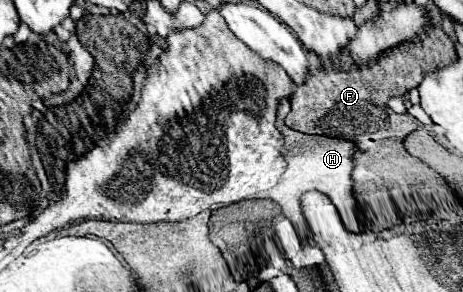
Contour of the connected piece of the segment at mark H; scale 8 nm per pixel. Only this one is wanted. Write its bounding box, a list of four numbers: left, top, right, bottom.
[265,98,363,240]

